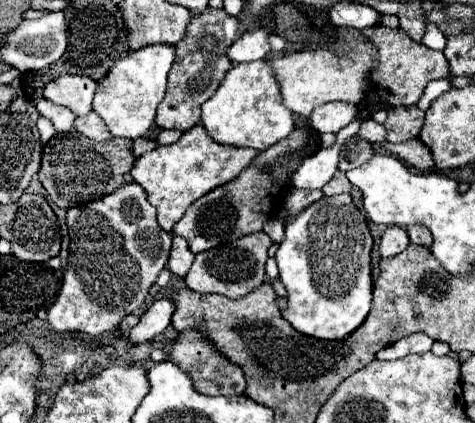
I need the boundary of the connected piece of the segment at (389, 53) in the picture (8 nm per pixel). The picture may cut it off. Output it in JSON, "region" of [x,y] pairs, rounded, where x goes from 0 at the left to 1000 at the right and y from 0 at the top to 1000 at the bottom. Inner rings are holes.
{"region":[[[787,59],[787,64],[775,64],[758,78],[796,121],[796,135],[792,135],[796,154],[783,168],[783,191],[804,215],[800,229],[825,253],[876,248],[880,234],[888,229],[897,201],[909,187],[935,187],[935,182],[947,177],[947,154],[943,154],[931,121],[914,121],[914,116],[901,116],[897,106],[888,106],[888,102],[867,97],[855,83],[855,73],[846,73],[846,69],[821,69],[821,64],[808,64],[808,59]]]}

